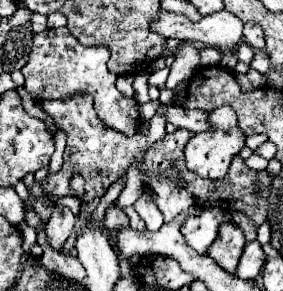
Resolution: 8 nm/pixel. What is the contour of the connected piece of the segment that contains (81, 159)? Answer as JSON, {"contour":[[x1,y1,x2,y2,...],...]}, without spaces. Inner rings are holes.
{"contour":[[76,94,60,100,44,100,42,110,54,118,54,124,66,132,66,152,64,152,64,164,58,172,48,174,40,184,46,196,62,198,62,196,78,196,74,188,70,186,72,176,84,178,84,202,92,202,94,198,100,198,106,194,106,190,126,176,126,168,132,164,132,160,154,140,160,140,160,136,166,134,166,118,160,113,152,118,148,134,136,132,134,136,124,136,104,124,100,124,100,118,96,116,92,96,88,94]]}

